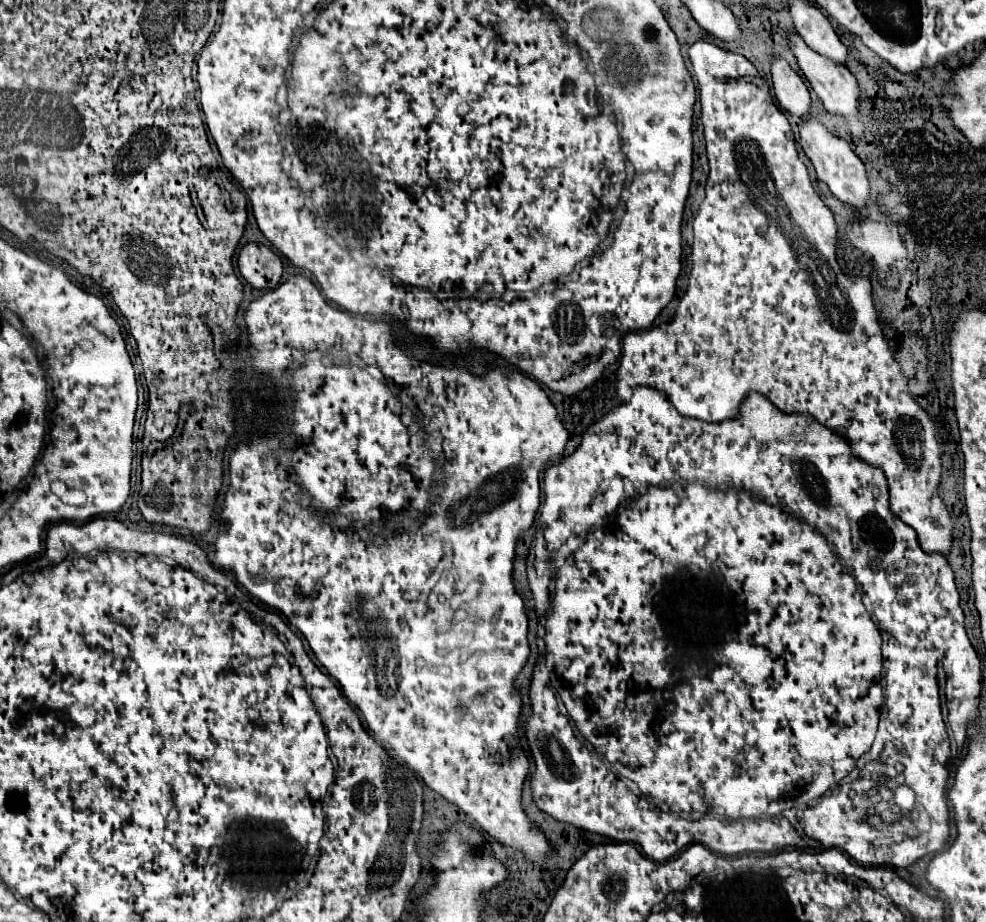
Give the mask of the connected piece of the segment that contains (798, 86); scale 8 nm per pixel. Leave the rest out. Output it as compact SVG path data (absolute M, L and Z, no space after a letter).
M772 57L772 87L782 109L796 117L810 115L810 93L796 71L782 57Z

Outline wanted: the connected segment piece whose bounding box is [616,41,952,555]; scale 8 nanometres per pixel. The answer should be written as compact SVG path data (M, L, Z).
M696 41L688 49L690 61L694 65L696 79L700 83L700 103L702 103L702 123L704 123L704 135L706 135L706 153L708 153L708 181L706 181L706 199L700 205L700 211L694 219L694 243L692 243L692 273L690 273L690 285L686 295L682 297L676 315L670 323L662 327L652 327L648 331L640 333L628 333L624 337L624 357L622 365L618 369L618 381L616 381L616 393L622 401L626 401L634 387L648 385L654 389L660 389L668 395L668 399L674 403L678 413L686 417L696 417L702 421L724 421L732 419L748 395L748 391L760 391L764 393L776 407L782 407L784 413L812 413L814 419L818 419L822 425L834 429L838 435L844 435L854 455L864 459L870 465L882 467L888 479L890 487L890 509L896 517L900 517L906 525L914 527L920 539L920 545L928 553L942 553L946 555L952 547L952 521L950 515L938 495L938 483L940 483L940 453L938 453L938 441L932 419L926 415L926 411L916 403L916 399L908 393L908 379L902 375L898 363L894 361L886 337L880 329L878 315L872 303L872 287L870 287L870 267L866 265L862 269L862 277L850 279L842 273L838 261L836 261L836 223L832 211L822 203L818 193L812 187L812 181L808 177L808 171L804 163L798 159L798 151L794 145L794 135L790 129L790 123L786 115L774 105L768 83L760 77L758 69L744 57L732 51L726 51L714 43L708 41Z

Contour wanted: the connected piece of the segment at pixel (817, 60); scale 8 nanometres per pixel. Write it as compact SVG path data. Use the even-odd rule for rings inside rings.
M788 33L786 35L788 39L788 47L790 51L794 53L796 61L798 61L798 67L800 67L800 73L810 81L814 93L820 97L820 101L824 103L826 111L830 111L832 115L840 115L846 119L846 123L850 125L850 133L854 137L862 137L862 119L860 119L860 113L858 113L858 99L860 99L860 87L858 87L858 81L854 79L854 75L838 61L832 61L824 55L818 55L816 51L812 51L804 39L798 35L798 33Z

